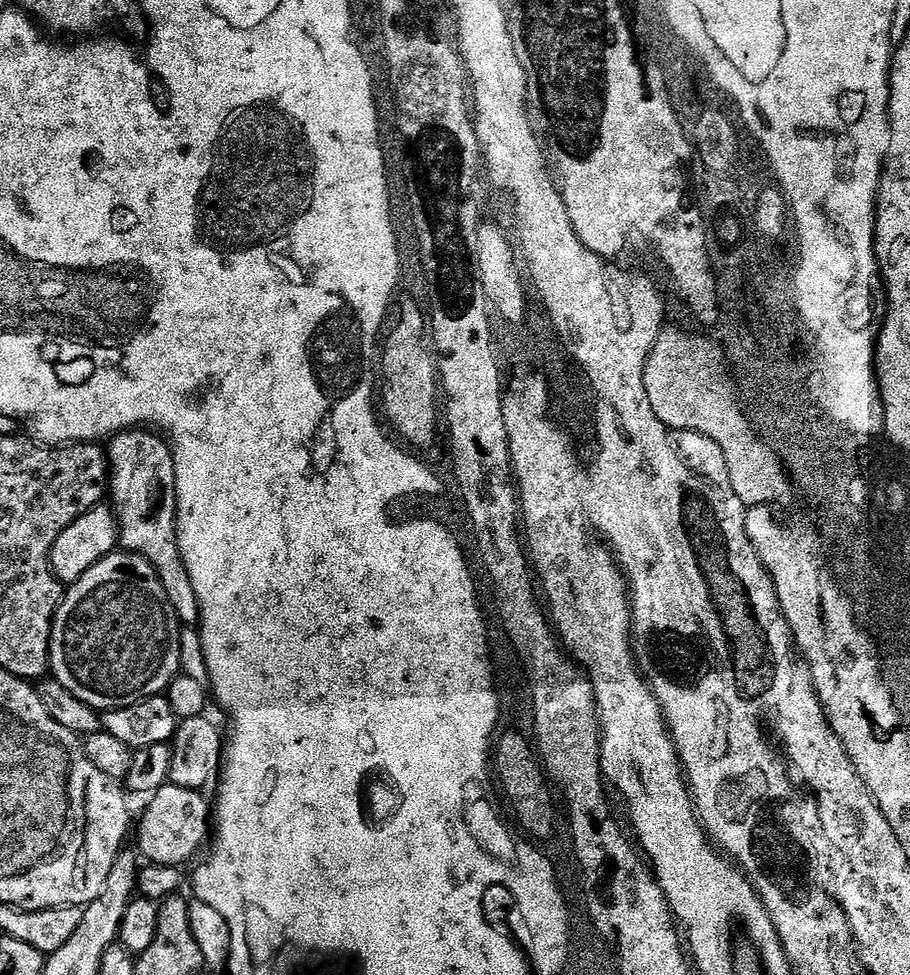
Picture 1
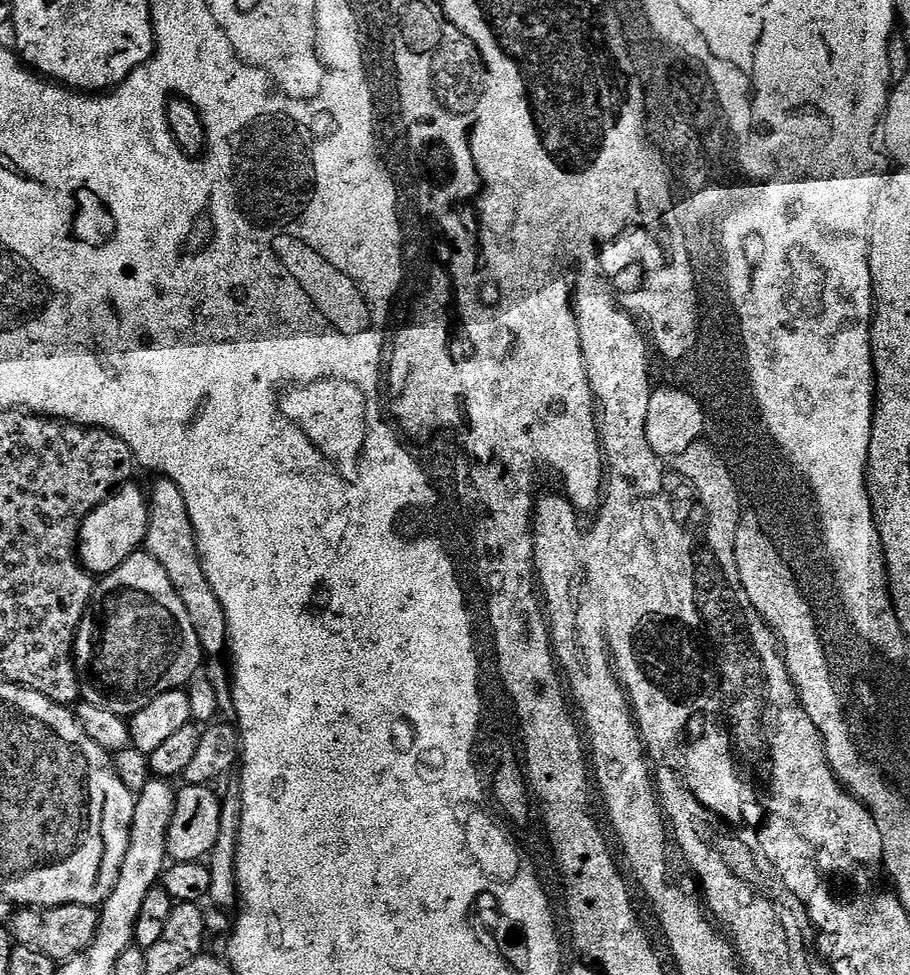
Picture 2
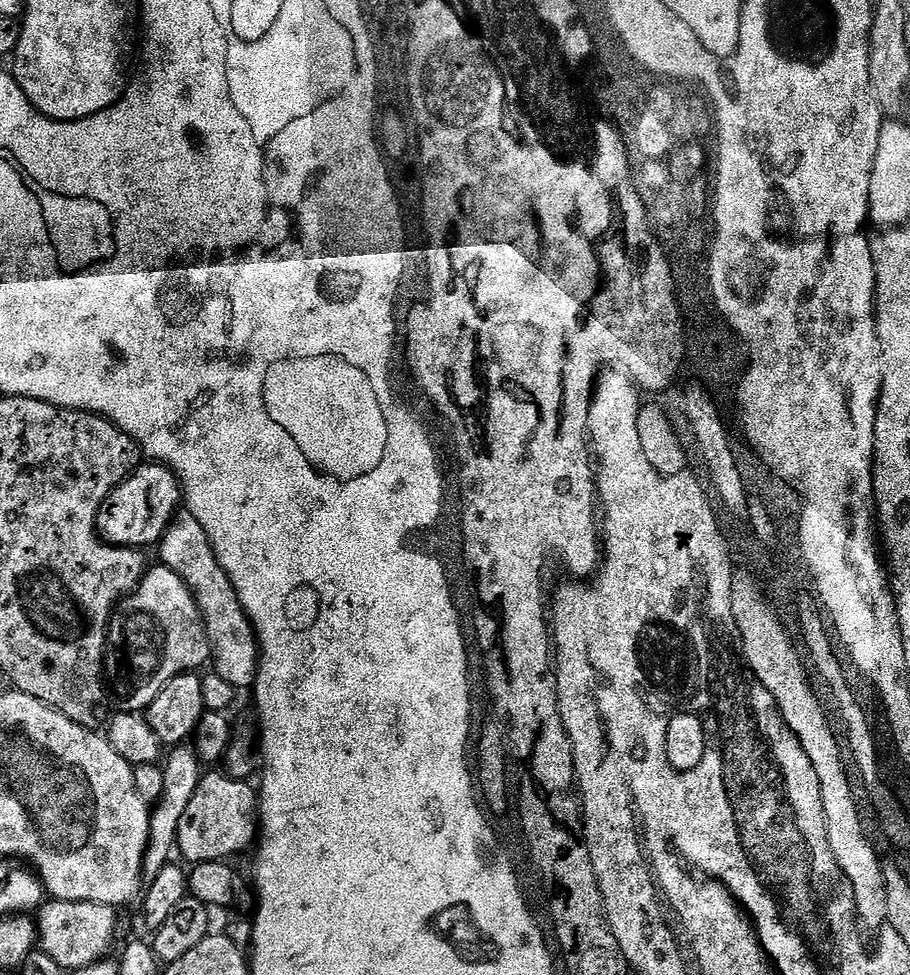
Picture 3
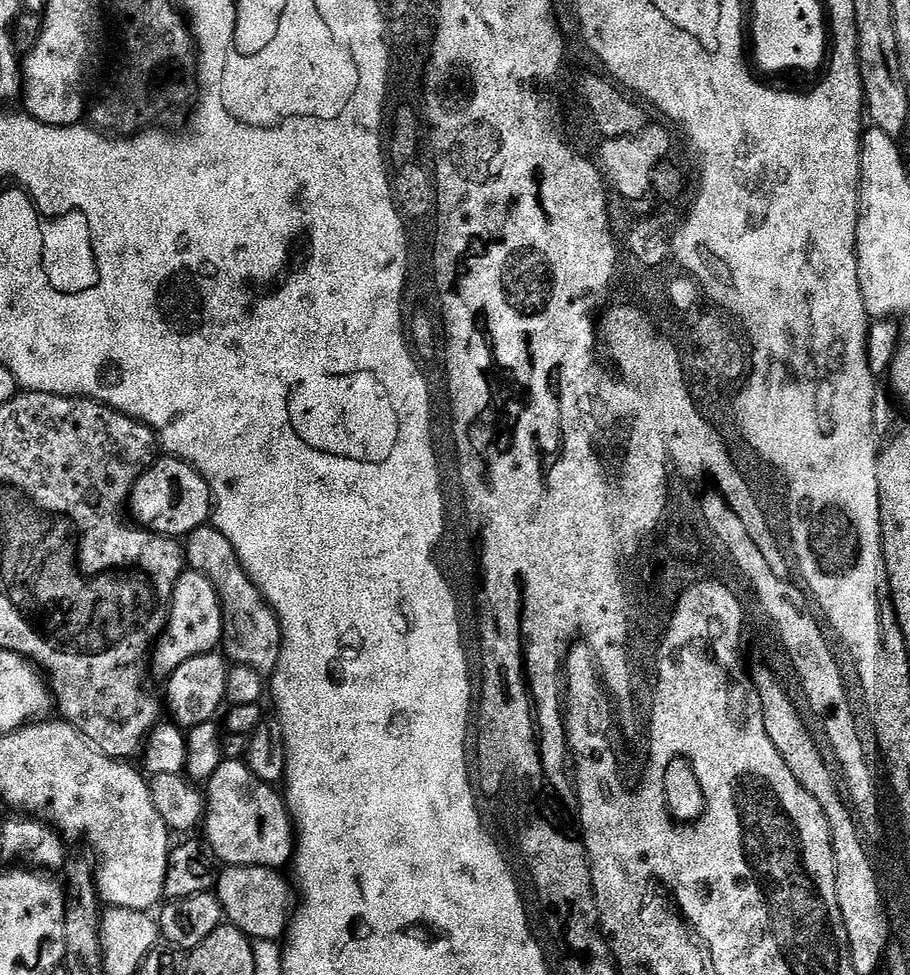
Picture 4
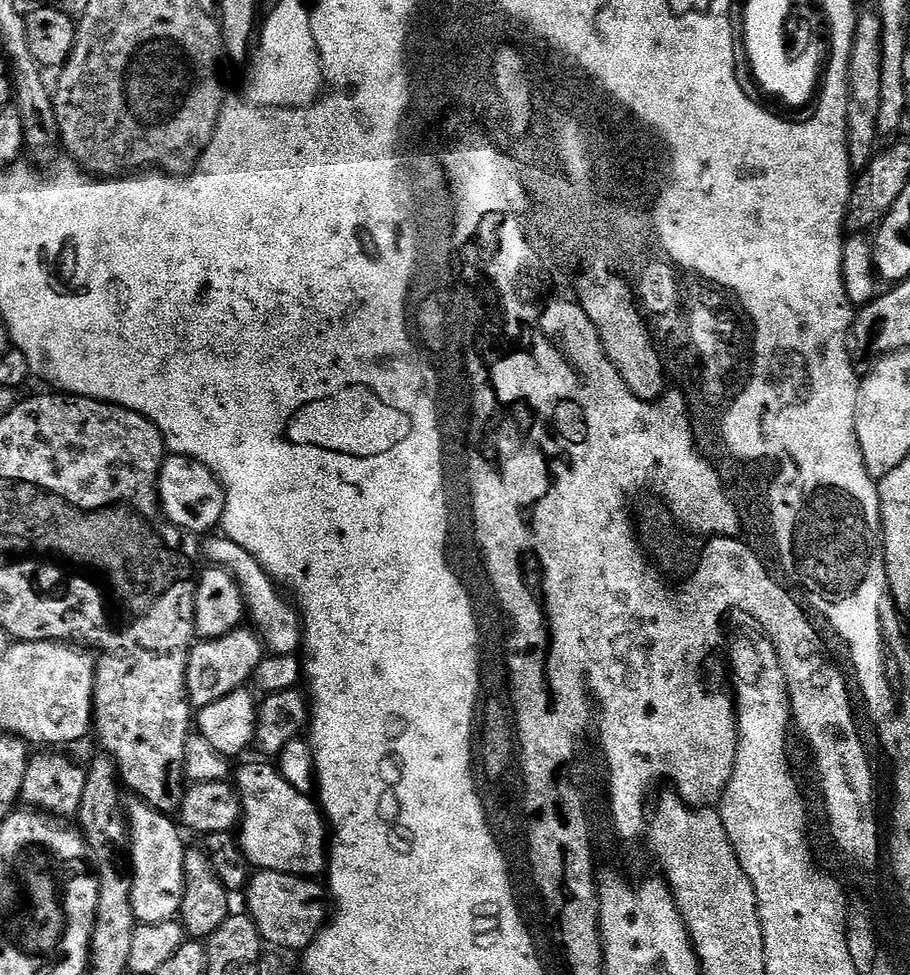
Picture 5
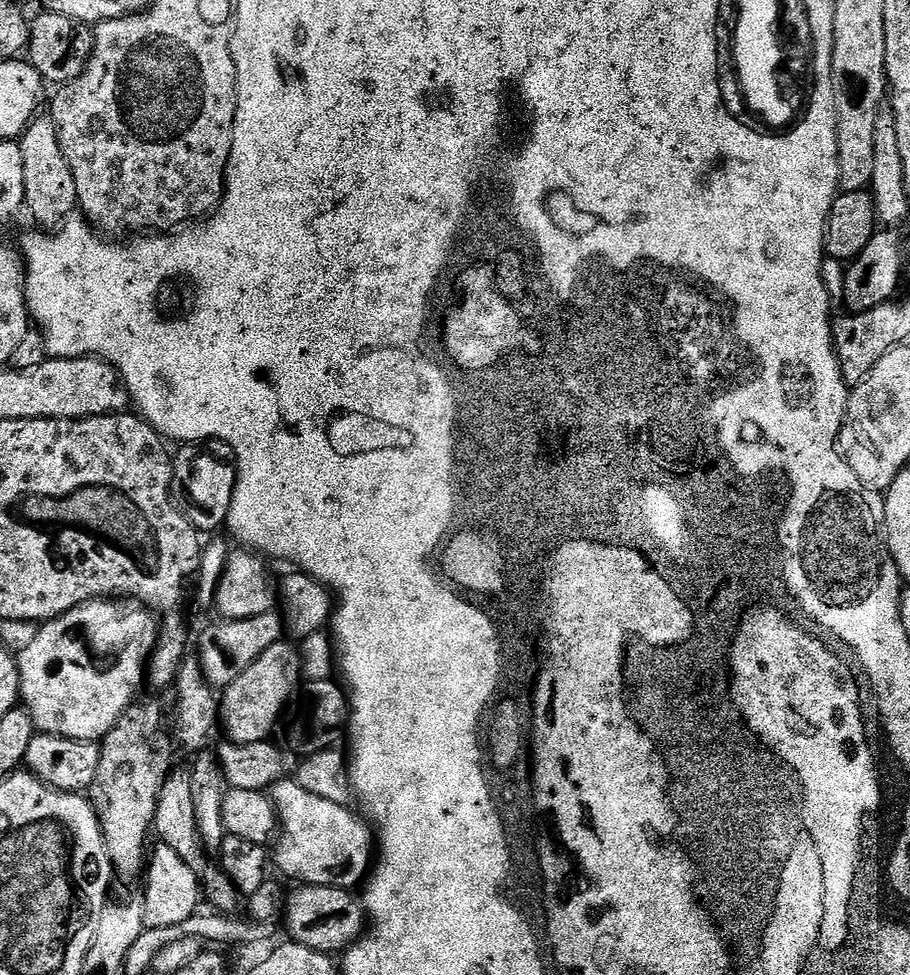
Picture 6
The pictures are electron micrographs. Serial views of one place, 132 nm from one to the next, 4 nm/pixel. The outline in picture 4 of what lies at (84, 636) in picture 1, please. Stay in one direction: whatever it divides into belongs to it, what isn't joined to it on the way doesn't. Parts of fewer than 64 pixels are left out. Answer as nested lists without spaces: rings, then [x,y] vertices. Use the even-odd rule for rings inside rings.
[[[186,570],[178,578],[178,582],[172,591],[172,598],[168,606],[168,618],[166,627],[159,633],[160,645],[156,653],[151,653],[150,668],[161,672],[164,678],[171,676],[182,662],[190,658],[198,658],[207,652],[217,651],[224,639],[224,623],[222,622],[222,610],[220,599],[212,585],[205,576]]]

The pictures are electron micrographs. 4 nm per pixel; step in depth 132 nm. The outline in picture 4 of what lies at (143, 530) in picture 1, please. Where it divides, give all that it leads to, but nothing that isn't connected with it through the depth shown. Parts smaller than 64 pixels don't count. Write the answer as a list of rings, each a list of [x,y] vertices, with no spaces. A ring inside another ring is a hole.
[[[205,526],[196,528],[186,537],[183,545],[186,564],[189,569],[202,574],[212,583],[214,590],[220,599],[222,610],[222,622],[224,623],[224,639],[222,641],[222,652],[232,664],[248,666],[250,670],[256,670],[260,676],[271,677],[273,670],[278,666],[278,658],[281,650],[280,623],[271,606],[264,600],[264,595],[256,589],[252,579],[246,574],[244,567],[238,562],[234,554],[234,546],[226,542],[226,538],[216,528]]]

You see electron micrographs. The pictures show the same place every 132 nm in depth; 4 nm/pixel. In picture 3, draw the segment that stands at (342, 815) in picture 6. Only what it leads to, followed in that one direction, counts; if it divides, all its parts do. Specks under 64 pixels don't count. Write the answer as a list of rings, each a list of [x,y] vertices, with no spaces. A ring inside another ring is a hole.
[[[212,770],[209,774],[201,775],[198,790],[194,790],[194,798],[190,798],[190,806],[186,806],[186,814],[182,814],[182,822],[178,822],[178,838],[176,846],[179,855],[189,860],[189,865],[195,866],[214,862],[227,861],[228,856],[235,852],[244,852],[253,847],[258,840],[258,792],[246,780],[233,780],[231,776],[220,770]]]

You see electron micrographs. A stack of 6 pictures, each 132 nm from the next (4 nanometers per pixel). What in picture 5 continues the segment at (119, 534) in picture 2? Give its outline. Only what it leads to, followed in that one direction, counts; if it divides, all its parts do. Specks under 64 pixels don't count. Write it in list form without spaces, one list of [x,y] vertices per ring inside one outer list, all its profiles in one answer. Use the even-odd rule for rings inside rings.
[[[169,455],[160,468],[156,483],[160,495],[160,511],[166,519],[188,534],[208,534],[221,527],[224,519],[224,487],[202,462],[188,456]]]

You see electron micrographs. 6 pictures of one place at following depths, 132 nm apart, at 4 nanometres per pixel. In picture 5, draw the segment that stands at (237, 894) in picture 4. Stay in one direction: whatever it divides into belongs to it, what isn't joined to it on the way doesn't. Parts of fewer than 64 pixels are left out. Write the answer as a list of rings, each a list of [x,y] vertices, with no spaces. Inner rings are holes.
[[[256,870],[251,873],[246,885],[247,892],[247,915],[251,916],[252,921],[258,926],[260,939],[273,949],[303,950],[312,943],[312,939],[320,933],[320,929],[329,923],[330,896],[319,879],[295,876],[285,872]]]

